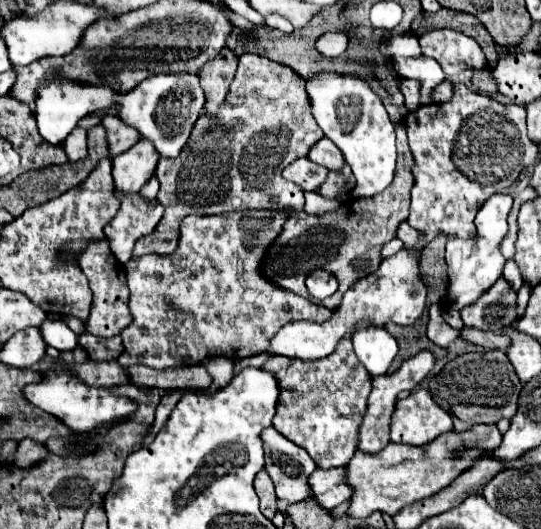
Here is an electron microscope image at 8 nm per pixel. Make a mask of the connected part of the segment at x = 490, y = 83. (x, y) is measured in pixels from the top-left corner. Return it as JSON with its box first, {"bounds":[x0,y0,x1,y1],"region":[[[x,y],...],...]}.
{"bounds":[472,67,498,99],"region":[[[482,67],[482,69],[472,69],[472,85],[476,91],[496,99],[498,97],[498,87],[496,87],[496,79],[492,77],[492,69],[490,67]]]}

